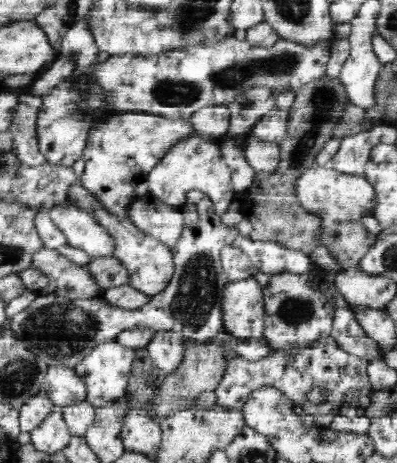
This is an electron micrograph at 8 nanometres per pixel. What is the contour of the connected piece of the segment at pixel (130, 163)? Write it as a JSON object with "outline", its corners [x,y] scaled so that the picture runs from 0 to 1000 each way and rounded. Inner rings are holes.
{"outline":[[[209,43],[184,50],[169,65],[141,123],[179,132],[181,160],[169,177],[176,199],[189,199],[189,244],[219,253],[224,261],[207,337],[214,376],[204,393],[229,417],[249,423],[270,451],[317,467],[322,438],[343,423],[343,397],[368,384],[388,354],[411,341],[431,309],[486,276],[471,257],[423,257],[340,235],[295,235],[290,220],[280,218],[277,199],[252,179],[244,156],[244,143],[254,134],[249,112],[232,73],[217,60],[217,43]]]}

